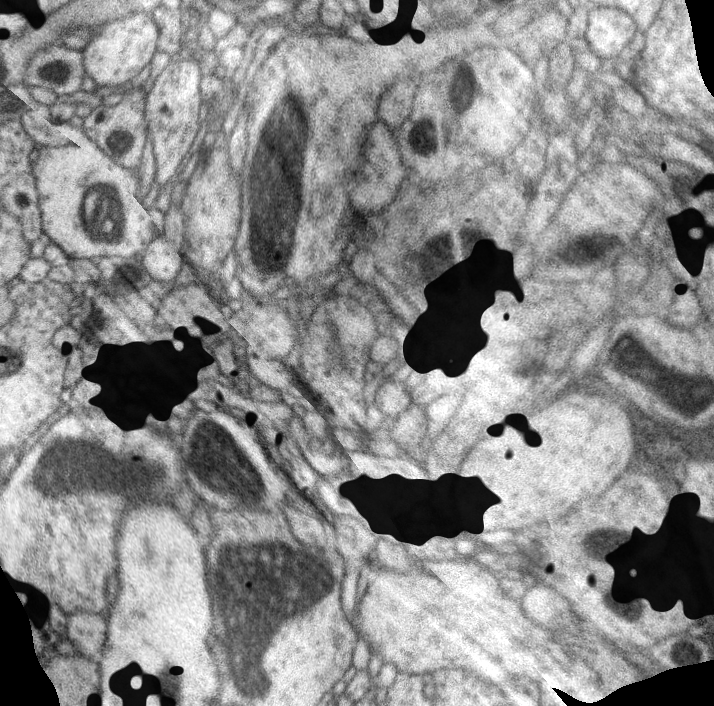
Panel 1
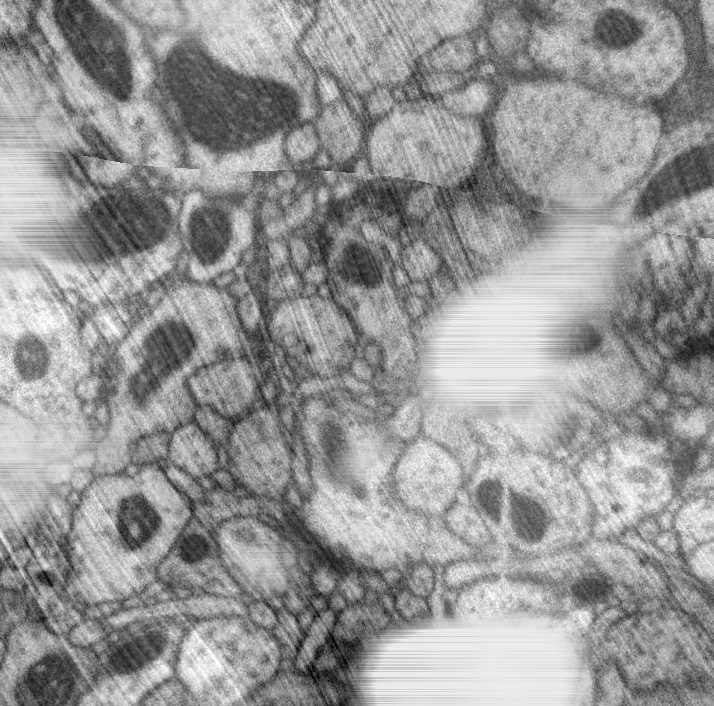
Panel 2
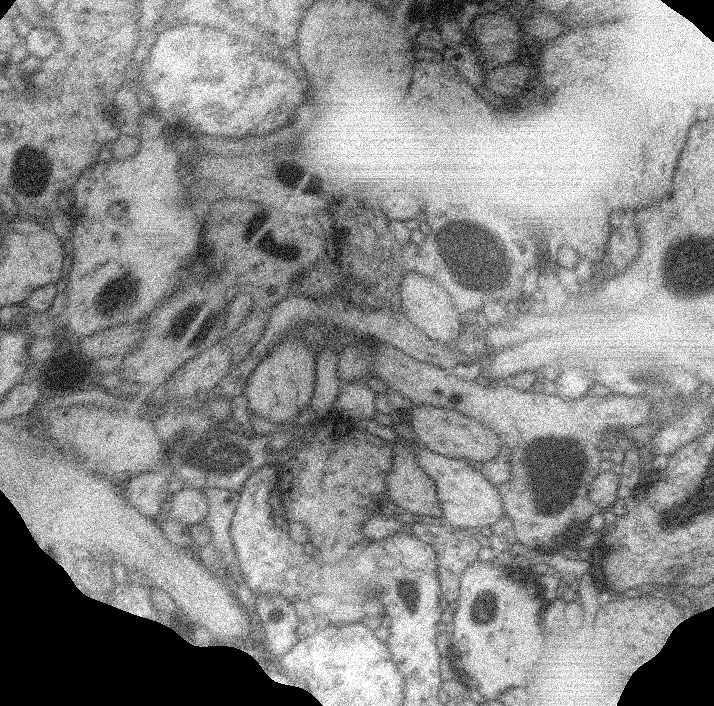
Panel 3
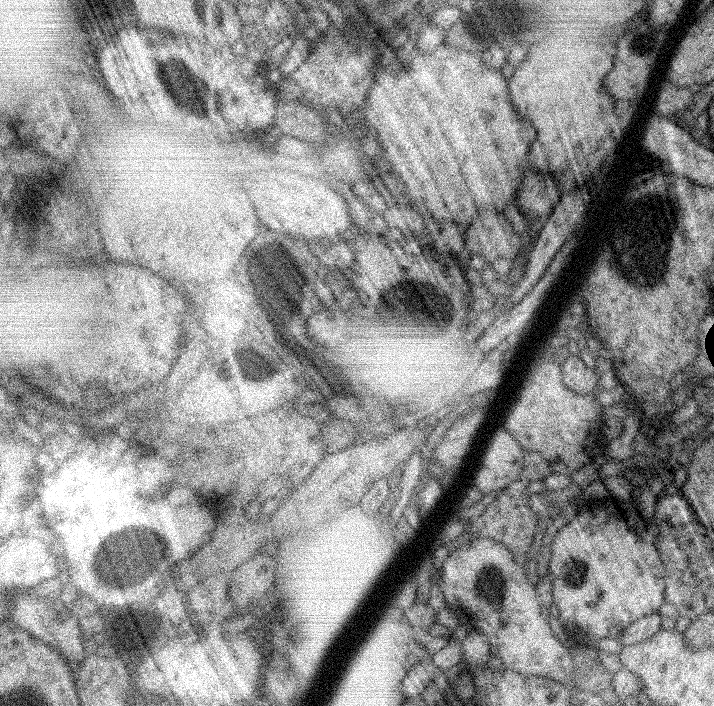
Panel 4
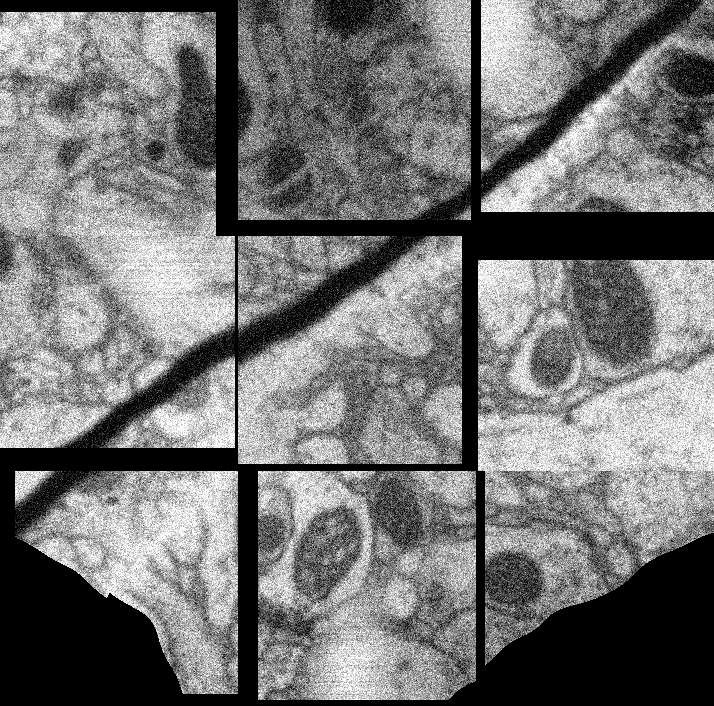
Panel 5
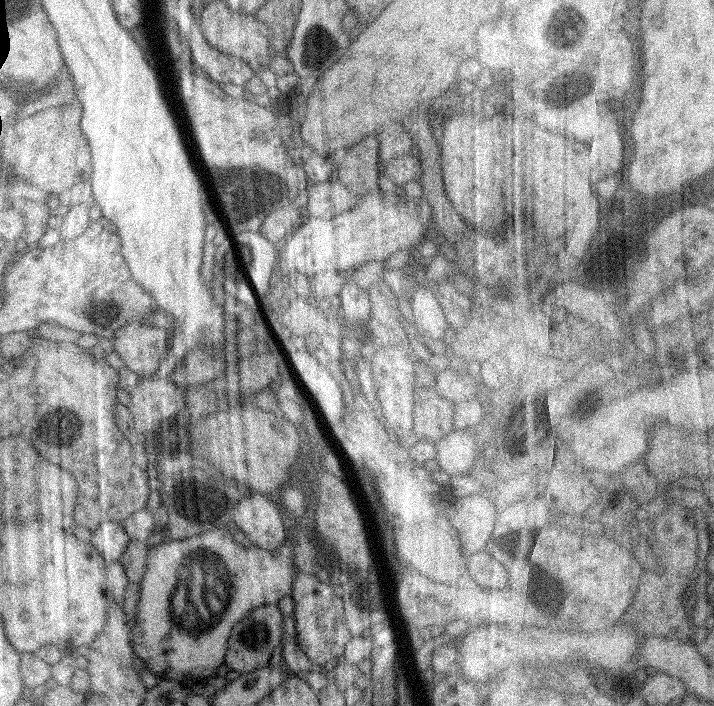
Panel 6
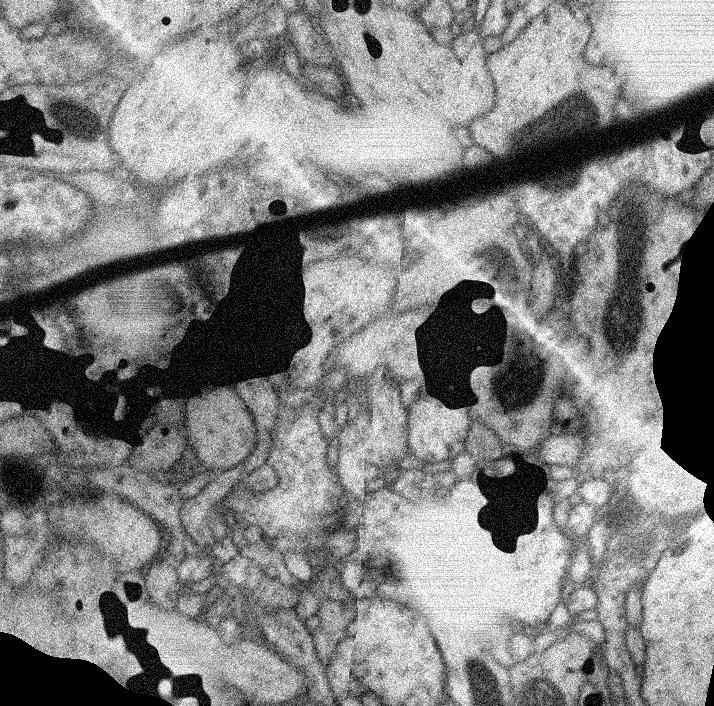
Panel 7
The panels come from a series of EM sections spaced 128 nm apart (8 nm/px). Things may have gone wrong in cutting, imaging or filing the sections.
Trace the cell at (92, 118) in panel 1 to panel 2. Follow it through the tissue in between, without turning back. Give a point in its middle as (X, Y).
(194, 564)

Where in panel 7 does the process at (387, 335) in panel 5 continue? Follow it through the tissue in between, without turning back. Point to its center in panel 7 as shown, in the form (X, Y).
(338, 297)

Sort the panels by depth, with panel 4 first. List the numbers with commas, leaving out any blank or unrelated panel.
4, 3, 7, 2, 1, 6, 5

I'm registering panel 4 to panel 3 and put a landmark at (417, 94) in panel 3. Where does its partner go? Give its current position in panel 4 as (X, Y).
(272, 213)

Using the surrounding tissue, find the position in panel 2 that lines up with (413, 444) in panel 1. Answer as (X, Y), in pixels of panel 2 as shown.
(428, 195)

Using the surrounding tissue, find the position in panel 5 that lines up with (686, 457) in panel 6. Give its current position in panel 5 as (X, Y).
(151, 92)

